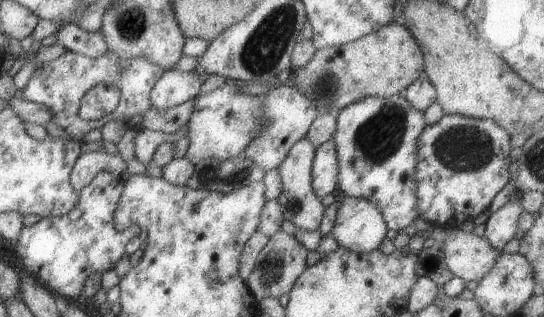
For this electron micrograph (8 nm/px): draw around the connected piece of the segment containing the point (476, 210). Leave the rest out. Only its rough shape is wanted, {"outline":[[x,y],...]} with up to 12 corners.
{"outline":[[443,115],[416,141],[416,212],[477,218],[508,183],[509,135]]}

